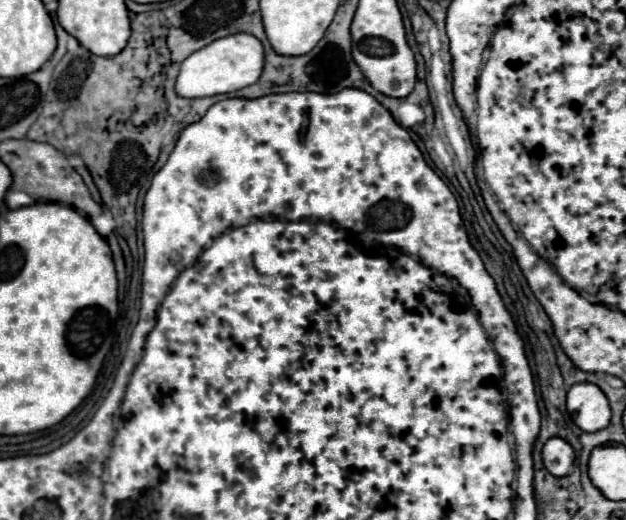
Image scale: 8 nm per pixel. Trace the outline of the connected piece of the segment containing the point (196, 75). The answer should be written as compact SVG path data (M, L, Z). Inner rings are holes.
M233 34L211 42L207 48L193 52L183 64L177 76L175 90L183 98L201 98L201 96L215 96L215 94L229 94L249 84L255 84L263 72L265 64L265 50L259 38L253 34Z

